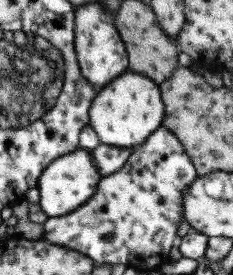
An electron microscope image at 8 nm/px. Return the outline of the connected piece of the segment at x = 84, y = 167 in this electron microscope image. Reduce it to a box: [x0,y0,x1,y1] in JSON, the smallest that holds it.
[36,148,100,217]

